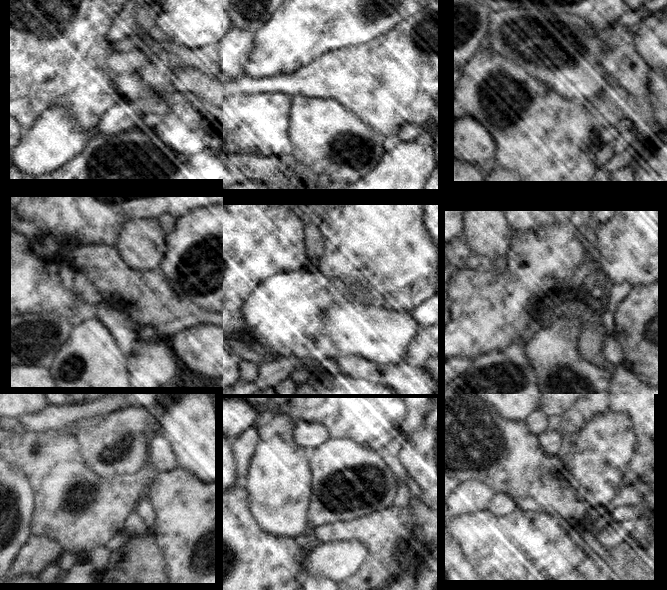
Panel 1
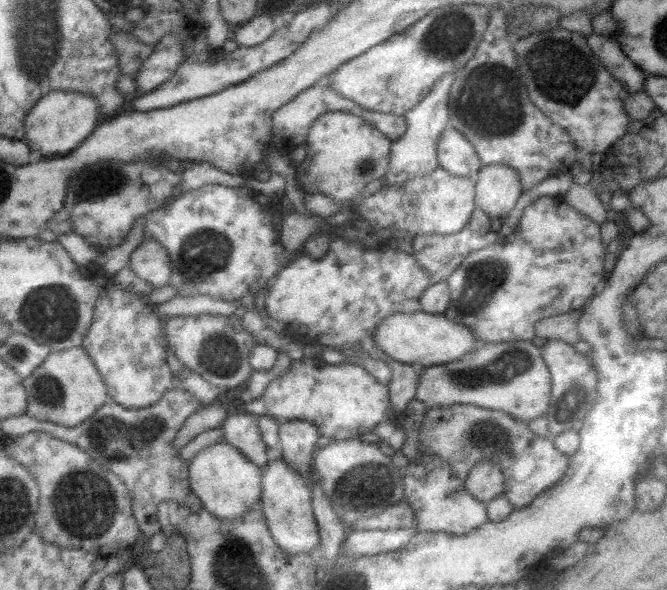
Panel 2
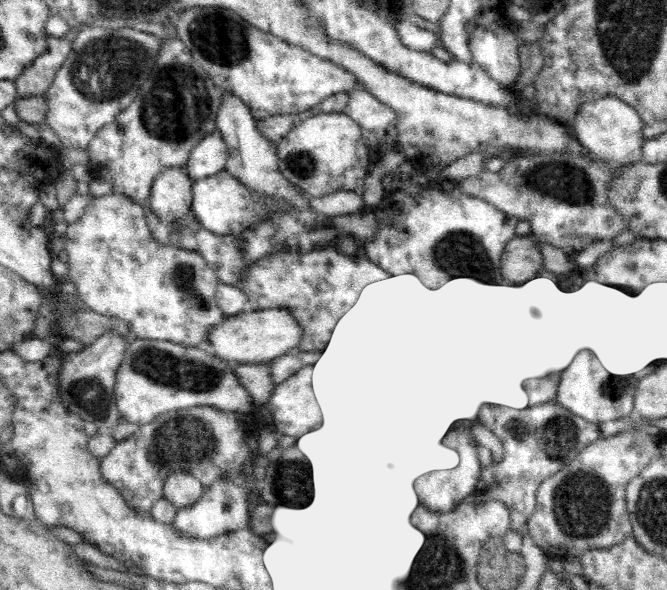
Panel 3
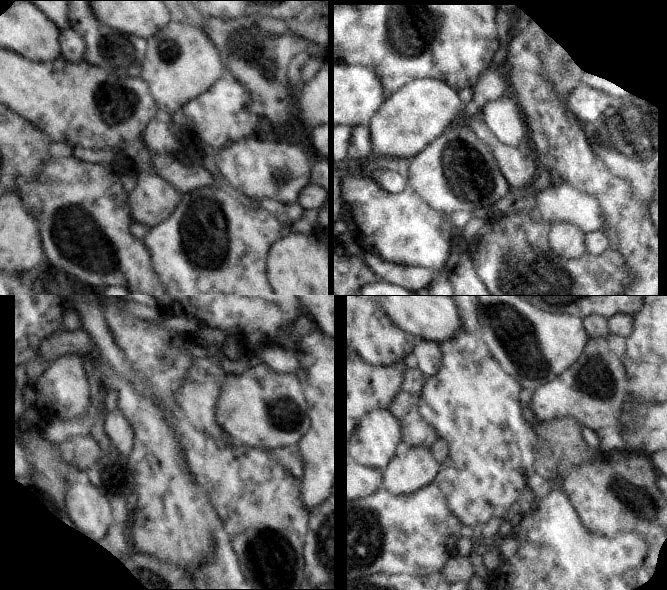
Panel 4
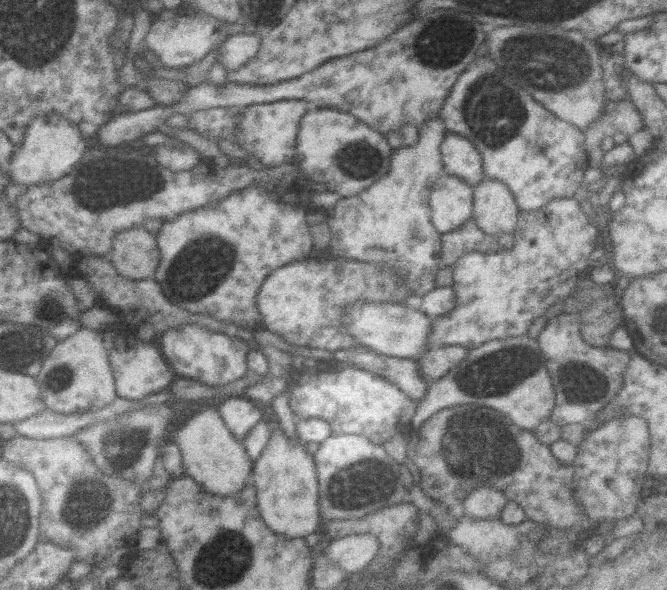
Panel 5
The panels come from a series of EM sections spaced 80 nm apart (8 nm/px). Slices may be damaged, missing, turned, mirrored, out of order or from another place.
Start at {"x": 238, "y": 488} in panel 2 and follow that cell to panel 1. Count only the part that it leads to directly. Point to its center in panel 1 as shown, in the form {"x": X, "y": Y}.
{"x": 203, "y": 447}

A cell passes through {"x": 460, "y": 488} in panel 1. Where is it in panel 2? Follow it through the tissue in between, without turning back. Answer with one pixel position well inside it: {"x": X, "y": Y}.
{"x": 484, "y": 482}

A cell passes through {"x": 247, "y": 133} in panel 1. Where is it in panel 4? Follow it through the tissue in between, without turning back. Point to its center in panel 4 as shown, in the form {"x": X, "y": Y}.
{"x": 197, "y": 394}

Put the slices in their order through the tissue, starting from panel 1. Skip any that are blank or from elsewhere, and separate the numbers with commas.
1, 5, 4, 3, 2

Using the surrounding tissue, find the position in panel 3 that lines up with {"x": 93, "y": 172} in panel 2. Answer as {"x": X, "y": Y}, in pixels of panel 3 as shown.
{"x": 573, "y": 172}

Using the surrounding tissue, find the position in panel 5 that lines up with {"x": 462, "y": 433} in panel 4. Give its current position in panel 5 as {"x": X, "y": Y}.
{"x": 511, "y": 264}

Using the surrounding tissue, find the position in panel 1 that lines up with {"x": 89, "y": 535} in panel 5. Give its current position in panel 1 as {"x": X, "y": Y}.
{"x": 81, "y": 528}

